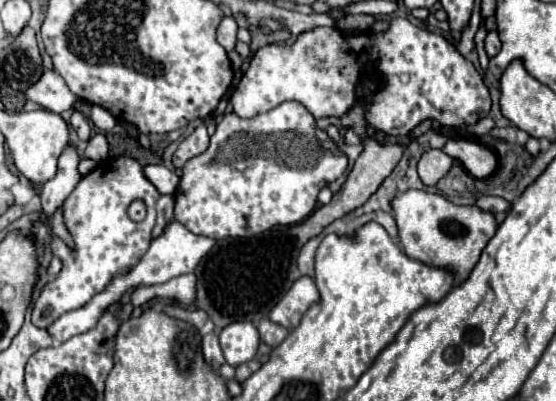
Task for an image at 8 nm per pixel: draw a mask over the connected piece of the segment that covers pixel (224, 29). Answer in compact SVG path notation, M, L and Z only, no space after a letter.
M224 17L224 21L218 27L218 43L226 51L232 51L236 47L236 31L238 31L236 21L232 17Z

